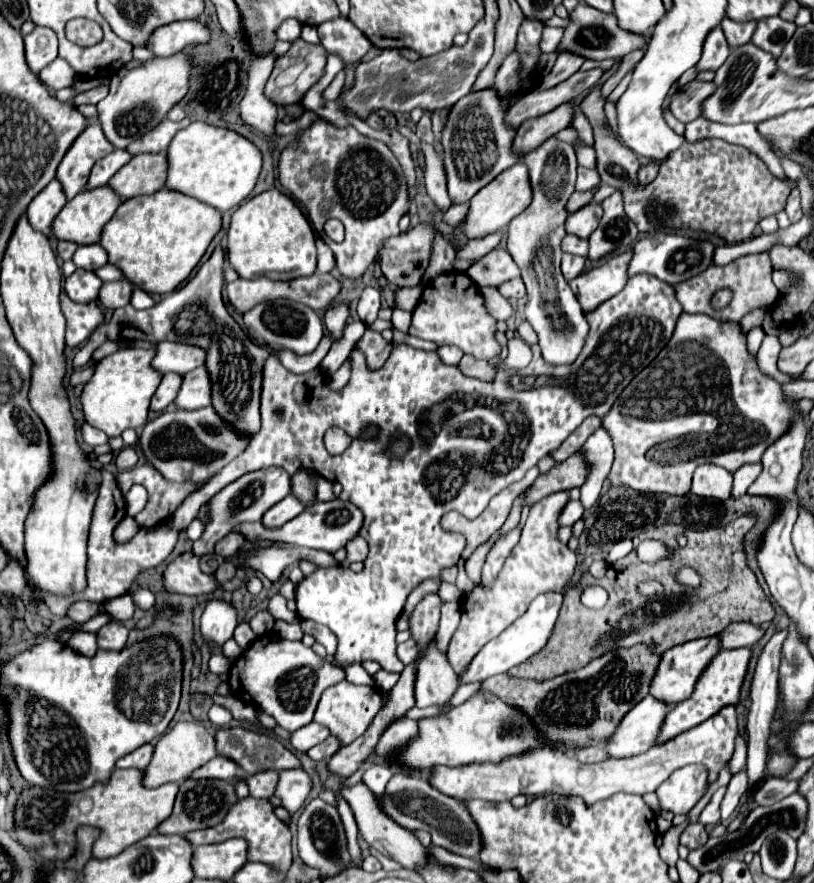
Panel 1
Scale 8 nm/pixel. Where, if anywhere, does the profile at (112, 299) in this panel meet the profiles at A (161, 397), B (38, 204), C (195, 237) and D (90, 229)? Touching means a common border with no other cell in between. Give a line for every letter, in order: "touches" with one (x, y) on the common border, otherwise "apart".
A: apart
B: apart
C: touches (130, 281)
D: apart

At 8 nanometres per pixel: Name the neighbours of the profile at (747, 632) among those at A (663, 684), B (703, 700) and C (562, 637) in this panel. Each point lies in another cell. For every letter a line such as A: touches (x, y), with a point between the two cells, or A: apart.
A: touches (720, 642)
B: touches (736, 647)
C: touches (740, 621)

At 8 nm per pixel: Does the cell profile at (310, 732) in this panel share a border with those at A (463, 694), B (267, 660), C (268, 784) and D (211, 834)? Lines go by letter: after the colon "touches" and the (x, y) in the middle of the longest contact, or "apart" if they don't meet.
A: apart
B: touches (302, 727)
C: apart
D: apart

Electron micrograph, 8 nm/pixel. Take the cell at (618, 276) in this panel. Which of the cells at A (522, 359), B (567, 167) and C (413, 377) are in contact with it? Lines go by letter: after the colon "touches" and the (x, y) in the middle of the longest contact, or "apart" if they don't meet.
A: apart
B: touches (576, 297)
C: touches (608, 299)

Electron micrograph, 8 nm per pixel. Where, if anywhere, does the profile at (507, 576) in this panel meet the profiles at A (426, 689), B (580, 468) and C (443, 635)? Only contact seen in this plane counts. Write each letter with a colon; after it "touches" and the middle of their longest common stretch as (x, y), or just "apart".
A: touches (451, 665)
B: touches (548, 495)
C: touches (457, 627)

